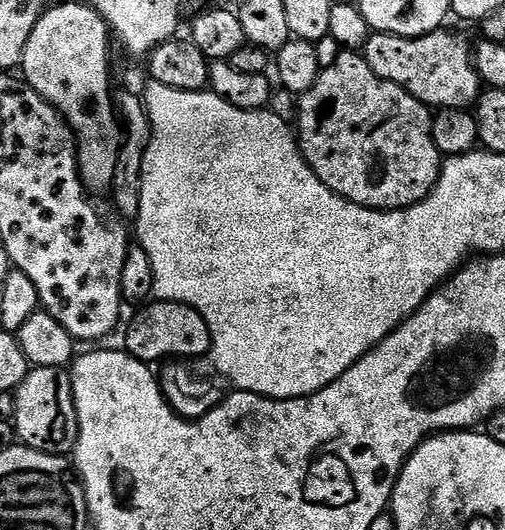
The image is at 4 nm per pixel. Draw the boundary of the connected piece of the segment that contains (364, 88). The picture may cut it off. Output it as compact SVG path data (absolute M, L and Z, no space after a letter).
M354 50L339 51L336 62L332 66L323 68L318 73L313 86L297 101L296 139L299 148L302 149L302 157L309 162L316 178L320 178L320 182L324 182L324 186L328 186L337 196L343 196L345 200L350 200L365 208L378 208L381 212L391 212L394 208L407 208L413 204L419 204L433 190L434 183L438 180L438 174L442 170L444 159L436 142L432 142L431 109L427 105L421 104L412 94L408 94L408 90L396 86L396 82L388 82L384 78L380 78L372 70L372 66L368 66L365 55Z

